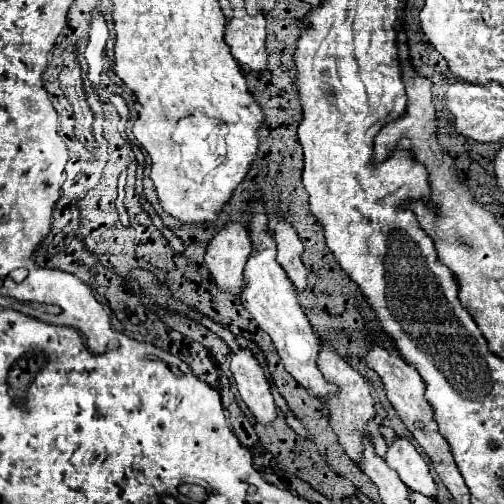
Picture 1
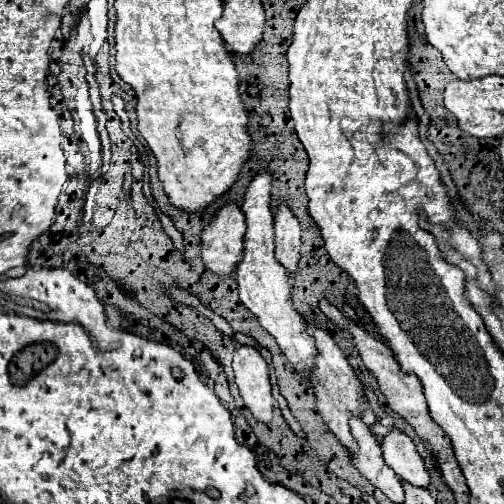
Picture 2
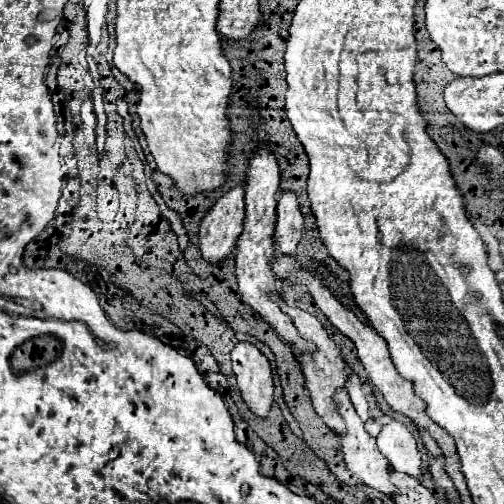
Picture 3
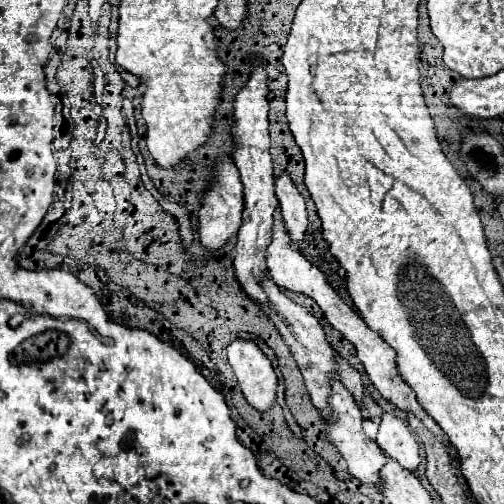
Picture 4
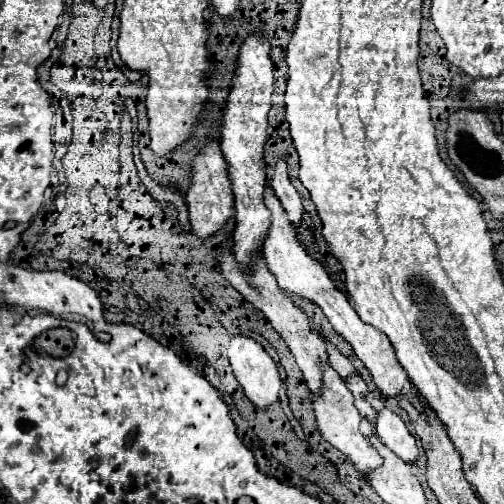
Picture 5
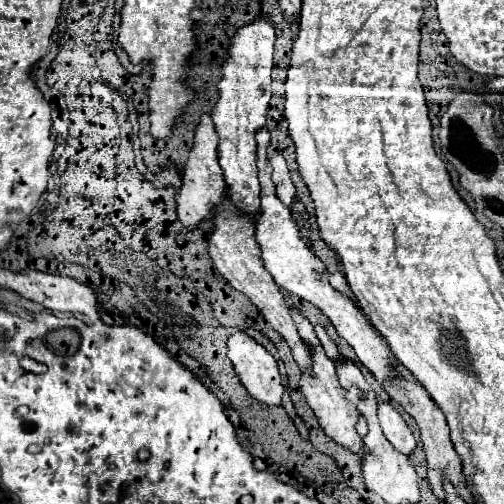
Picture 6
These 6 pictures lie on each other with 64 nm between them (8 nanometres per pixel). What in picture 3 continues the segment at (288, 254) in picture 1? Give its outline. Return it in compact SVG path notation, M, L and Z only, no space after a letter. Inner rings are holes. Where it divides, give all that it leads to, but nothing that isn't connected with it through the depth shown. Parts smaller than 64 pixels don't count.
M280 190L276 216L278 216L276 234L274 234L276 248L280 254L294 254L296 244L300 242L304 232L304 214L292 190Z

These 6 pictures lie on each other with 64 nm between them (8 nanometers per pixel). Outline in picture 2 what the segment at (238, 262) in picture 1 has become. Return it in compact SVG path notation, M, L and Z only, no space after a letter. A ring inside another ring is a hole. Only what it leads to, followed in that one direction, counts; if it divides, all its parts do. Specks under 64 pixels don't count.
M236 202L220 206L216 216L204 226L200 234L202 260L214 274L228 276L236 270L242 256L244 232L244 214Z

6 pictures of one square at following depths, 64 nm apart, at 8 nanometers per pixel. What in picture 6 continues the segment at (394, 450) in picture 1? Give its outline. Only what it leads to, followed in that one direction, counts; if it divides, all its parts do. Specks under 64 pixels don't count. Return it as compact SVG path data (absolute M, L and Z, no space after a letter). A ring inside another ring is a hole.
M390 402L378 404L378 420L380 420L384 436L390 440L390 444L404 454L412 454L412 450L416 446L412 430L408 428L408 424L400 416L400 412Z

